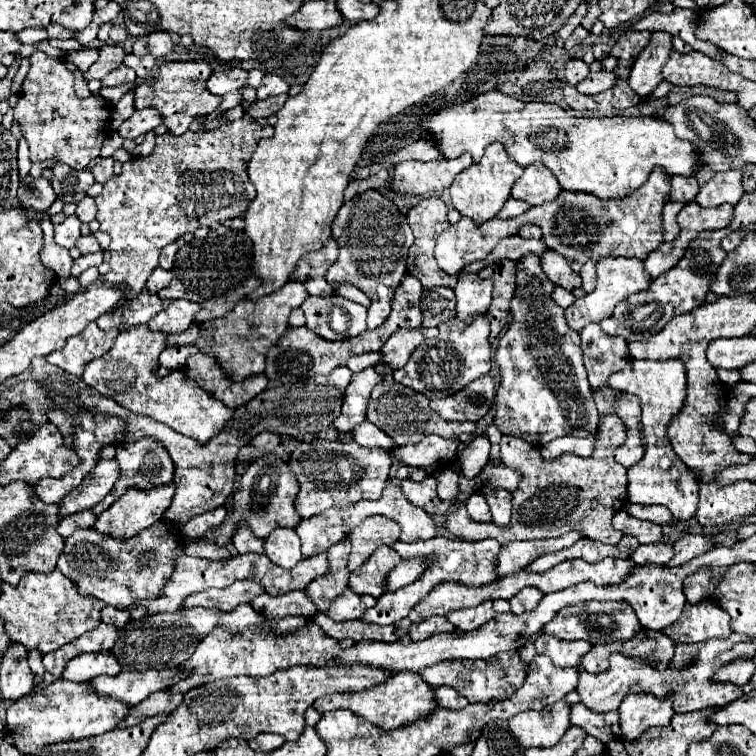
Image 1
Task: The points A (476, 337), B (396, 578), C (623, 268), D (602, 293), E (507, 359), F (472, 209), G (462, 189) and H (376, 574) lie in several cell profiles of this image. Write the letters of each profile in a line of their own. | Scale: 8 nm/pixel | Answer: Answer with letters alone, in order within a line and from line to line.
A
B
C D
E
F G
H

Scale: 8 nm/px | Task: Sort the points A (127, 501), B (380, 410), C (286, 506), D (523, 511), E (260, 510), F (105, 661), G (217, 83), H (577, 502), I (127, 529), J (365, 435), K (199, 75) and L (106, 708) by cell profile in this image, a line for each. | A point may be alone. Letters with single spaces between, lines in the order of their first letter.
A I
B
C E
D H
F
G
J
K
L

